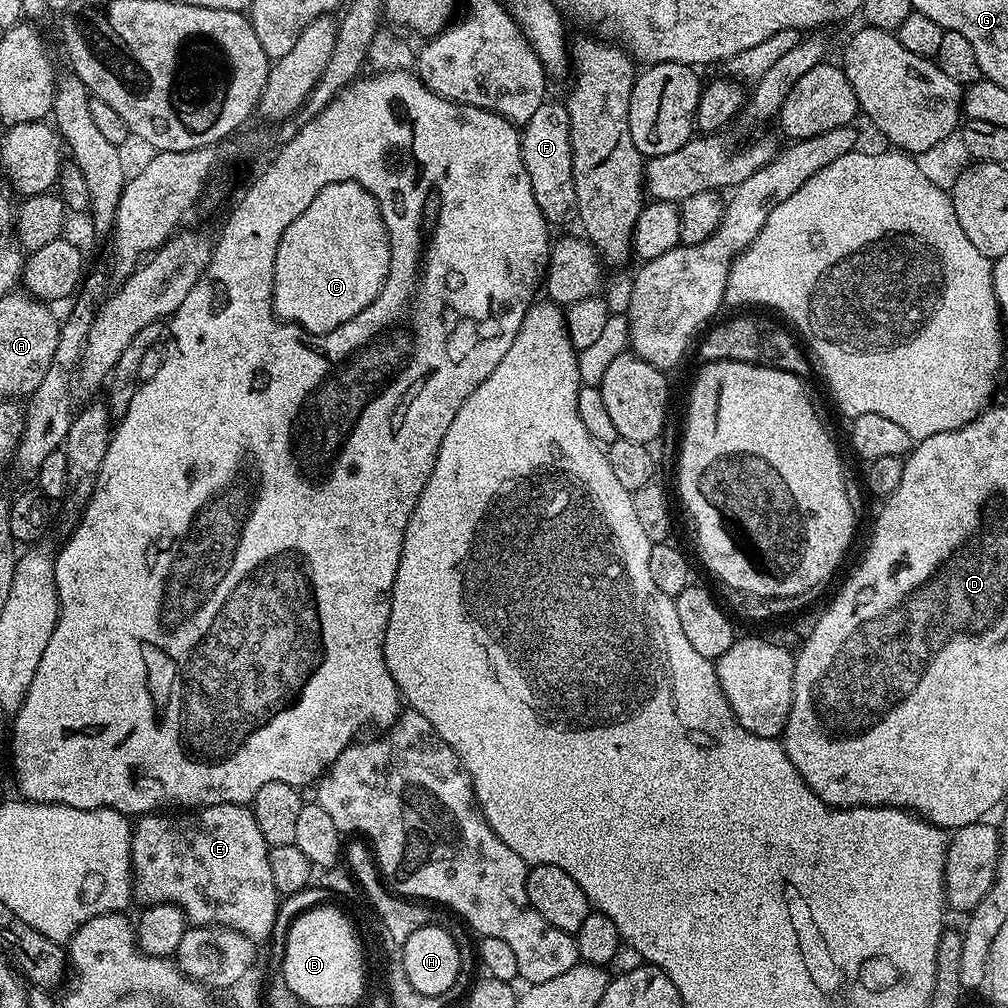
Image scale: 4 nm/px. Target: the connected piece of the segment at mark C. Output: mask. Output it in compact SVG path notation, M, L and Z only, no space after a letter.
M349 180L328 183L283 232L275 252L272 308L285 323L297 324L316 335L329 333L356 317L380 293L388 276L390 260L388 232L373 195Z

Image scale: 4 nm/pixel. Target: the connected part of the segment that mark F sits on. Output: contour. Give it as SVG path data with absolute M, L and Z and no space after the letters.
M546 102L534 110L533 117L529 118L522 126L520 134L520 153L522 162L526 166L526 174L530 174L530 190L534 190L534 202L538 202L538 210L553 225L560 224L569 215L573 215L576 207L576 191L572 177L572 143L570 142L570 122L572 115L563 103L552 104Z

